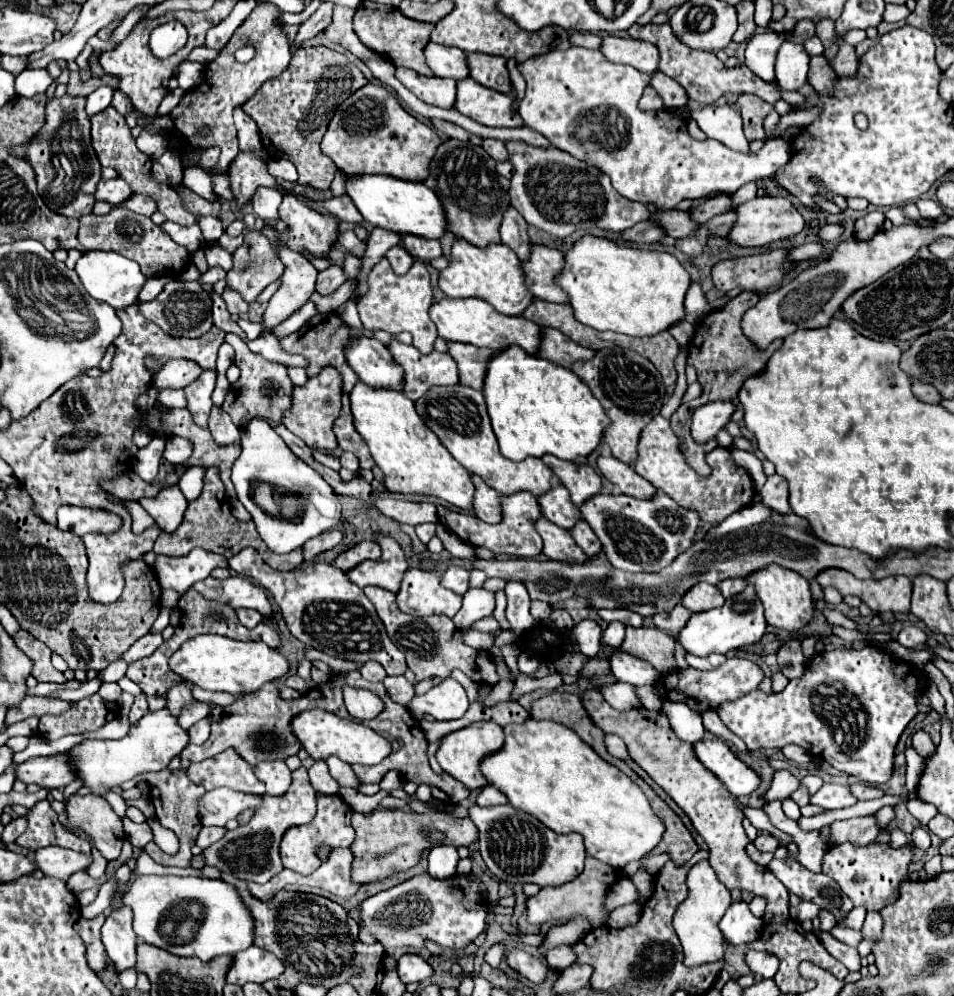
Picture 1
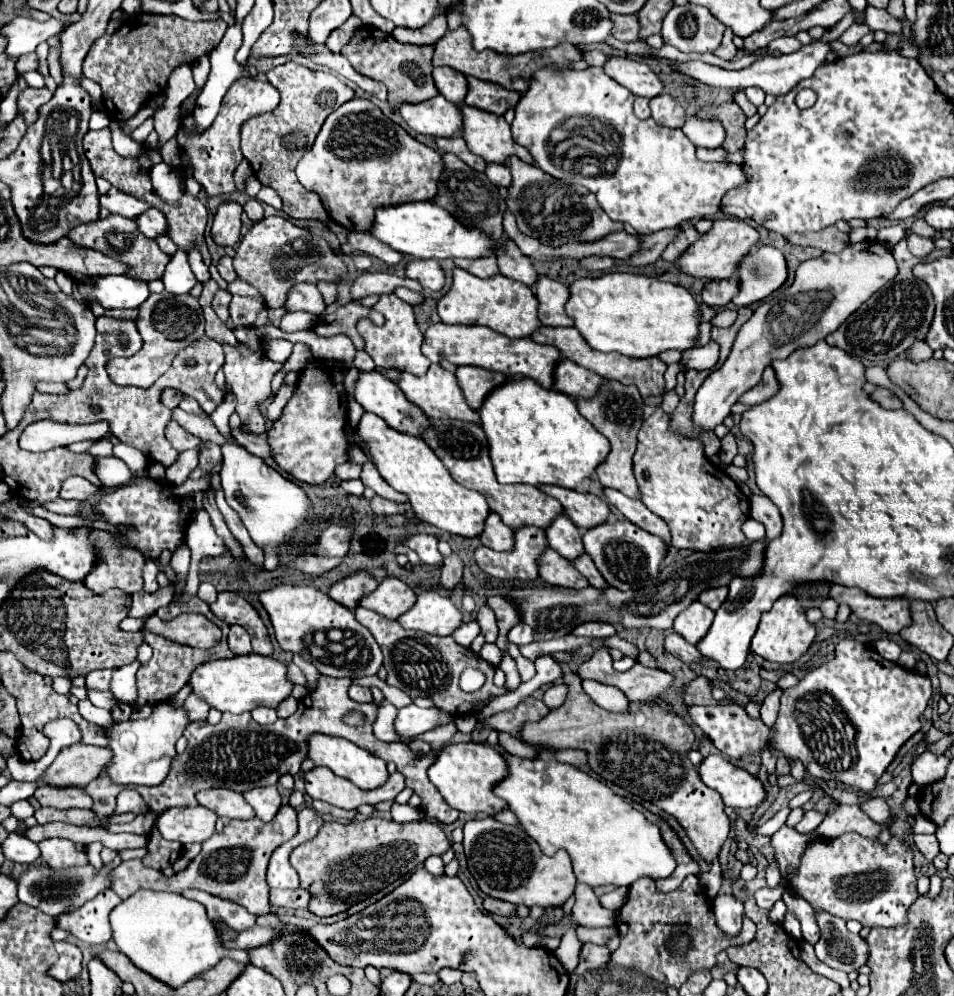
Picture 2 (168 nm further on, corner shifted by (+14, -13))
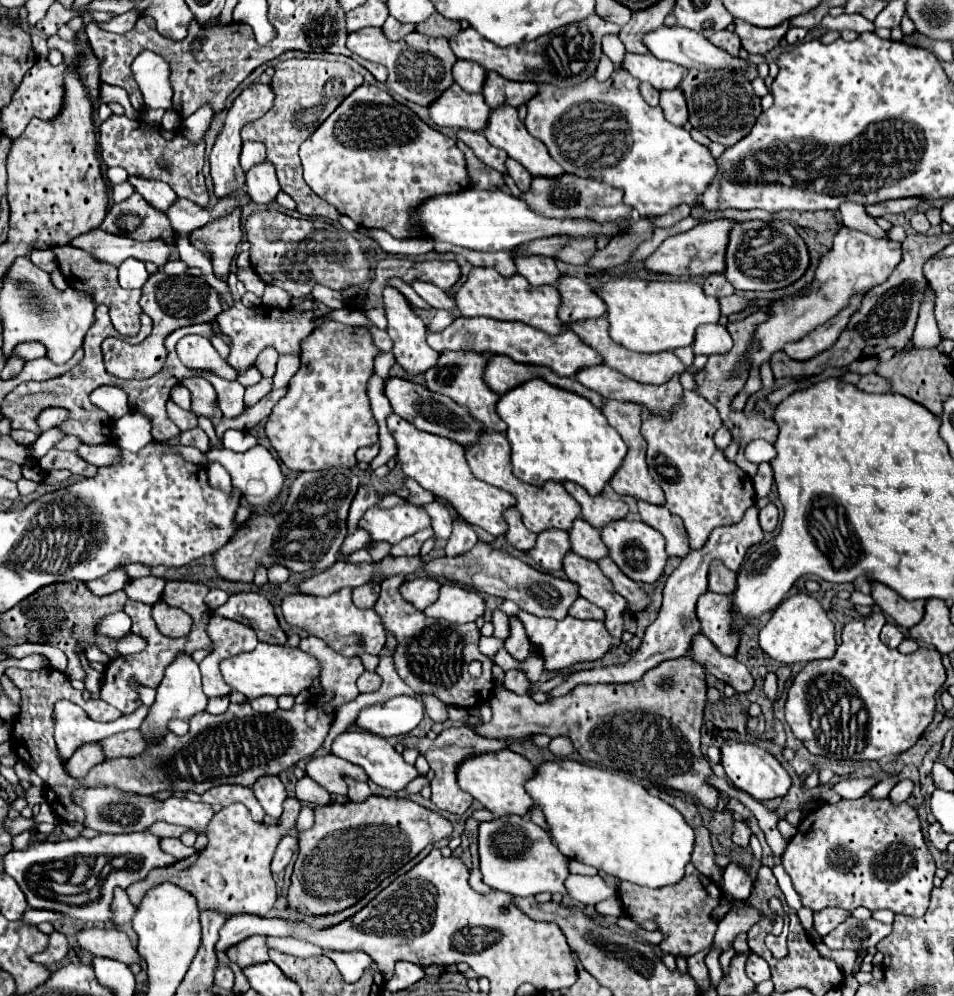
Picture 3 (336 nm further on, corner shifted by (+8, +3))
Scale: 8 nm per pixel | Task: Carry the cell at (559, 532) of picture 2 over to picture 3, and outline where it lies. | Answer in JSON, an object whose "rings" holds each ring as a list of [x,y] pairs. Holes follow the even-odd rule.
{"rings":[[[577,518],[569,530],[569,540],[571,540],[571,550],[587,560],[597,562],[599,558],[607,556],[605,544],[599,536],[599,530],[593,528],[587,520]]]}

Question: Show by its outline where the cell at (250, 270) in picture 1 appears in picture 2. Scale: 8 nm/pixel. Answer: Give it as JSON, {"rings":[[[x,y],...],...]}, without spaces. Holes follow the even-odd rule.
{"rings":[[[232,295],[231,304],[229,304],[231,324],[233,324],[233,326],[251,326],[251,324],[255,322],[259,310],[265,310],[263,300]]]}

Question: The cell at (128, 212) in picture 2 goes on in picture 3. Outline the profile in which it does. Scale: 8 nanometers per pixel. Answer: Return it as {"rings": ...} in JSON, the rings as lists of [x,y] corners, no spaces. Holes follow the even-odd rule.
{"rings":[[[129,176],[129,184],[135,188],[135,192],[139,192],[157,210],[169,208],[177,198],[177,194],[171,190],[171,186],[165,182],[159,182],[159,180],[143,180],[143,178]]]}

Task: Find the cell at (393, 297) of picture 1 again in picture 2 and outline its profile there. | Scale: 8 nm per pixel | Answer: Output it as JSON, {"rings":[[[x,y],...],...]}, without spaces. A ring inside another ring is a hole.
{"rings":[[[383,294],[373,308],[385,316],[385,324],[381,328],[375,326],[371,320],[361,320],[357,324],[359,334],[365,340],[365,352],[375,360],[379,370],[393,368],[399,372],[409,372],[413,376],[423,376],[429,370],[431,362],[421,354],[423,334],[419,332],[419,326],[415,322],[413,308],[409,304],[405,304],[403,300],[399,300],[395,294],[389,294],[389,296]]]}

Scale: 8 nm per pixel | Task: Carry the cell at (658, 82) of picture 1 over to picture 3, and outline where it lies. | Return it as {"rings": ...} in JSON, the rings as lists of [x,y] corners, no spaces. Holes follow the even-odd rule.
{"rings":[[[673,88],[673,90],[661,90],[661,102],[659,106],[665,112],[665,118],[671,124],[679,124],[683,126],[689,118],[687,112],[687,104],[685,104],[685,94],[681,88]]]}

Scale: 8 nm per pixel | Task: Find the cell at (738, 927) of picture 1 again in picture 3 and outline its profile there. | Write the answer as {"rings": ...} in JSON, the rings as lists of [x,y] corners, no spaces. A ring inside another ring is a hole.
{"rings":[[[729,864],[723,872],[723,890],[735,896],[735,900],[747,900],[751,894],[753,880],[747,876],[745,870],[739,868],[739,864]]]}

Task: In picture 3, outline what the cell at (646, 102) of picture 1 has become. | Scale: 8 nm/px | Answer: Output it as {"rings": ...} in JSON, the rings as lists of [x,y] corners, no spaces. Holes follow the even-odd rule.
{"rings":[[[643,82],[643,84],[639,86],[639,90],[641,90],[641,96],[645,98],[645,102],[647,102],[649,106],[657,106],[657,104],[659,104],[659,90],[651,88],[651,84]]]}

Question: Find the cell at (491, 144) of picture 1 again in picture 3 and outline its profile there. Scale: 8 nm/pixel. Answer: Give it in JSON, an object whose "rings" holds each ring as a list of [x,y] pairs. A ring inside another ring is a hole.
{"rings":[[[507,158],[505,166],[507,166],[507,174],[515,180],[515,184],[519,186],[519,190],[525,192],[529,188],[529,184],[531,184],[531,174],[519,162],[515,162],[511,158]]]}

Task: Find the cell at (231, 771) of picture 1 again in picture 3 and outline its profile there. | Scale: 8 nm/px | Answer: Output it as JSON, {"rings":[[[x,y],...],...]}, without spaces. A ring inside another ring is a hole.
{"rings":[[[239,784],[213,786],[203,796],[199,796],[199,800],[209,802],[209,804],[221,804],[221,806],[227,806],[227,804],[233,804],[233,802],[243,802],[251,810],[253,820],[261,822],[263,816],[265,816],[259,800],[255,800],[255,794],[251,792],[249,786],[239,786]]]}

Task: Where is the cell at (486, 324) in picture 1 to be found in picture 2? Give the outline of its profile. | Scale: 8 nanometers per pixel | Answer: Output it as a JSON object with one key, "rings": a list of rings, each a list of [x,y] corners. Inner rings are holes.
{"rings":[[[431,324],[423,338],[423,354],[431,362],[449,360],[457,366],[481,366],[493,372],[503,372],[507,376],[525,376],[539,382],[543,388],[553,388],[555,364],[561,362],[561,352],[555,346],[537,344],[531,338],[507,338],[499,332],[493,332],[483,326],[449,326],[449,324]]]}

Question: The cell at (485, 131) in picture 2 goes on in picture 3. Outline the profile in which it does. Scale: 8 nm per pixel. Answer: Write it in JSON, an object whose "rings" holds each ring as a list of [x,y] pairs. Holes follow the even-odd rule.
{"rings":[[[503,104],[503,106],[495,108],[495,110],[491,110],[487,126],[483,128],[483,134],[489,140],[489,144],[505,150],[509,158],[521,162],[533,176],[559,176],[559,174],[563,174],[563,168],[559,168],[559,164],[555,164],[555,160],[551,160],[545,144],[539,142],[539,140],[535,140],[527,132],[527,128],[523,126],[521,118],[517,116],[517,108],[509,106],[509,104]]]}

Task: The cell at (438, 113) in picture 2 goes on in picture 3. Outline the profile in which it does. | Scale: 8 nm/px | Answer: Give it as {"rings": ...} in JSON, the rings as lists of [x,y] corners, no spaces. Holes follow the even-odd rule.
{"rings":[[[451,84],[437,100],[427,106],[427,110],[429,118],[437,126],[467,130],[483,130],[483,124],[487,124],[487,116],[491,112],[481,94],[463,92],[463,88],[457,84]]]}

